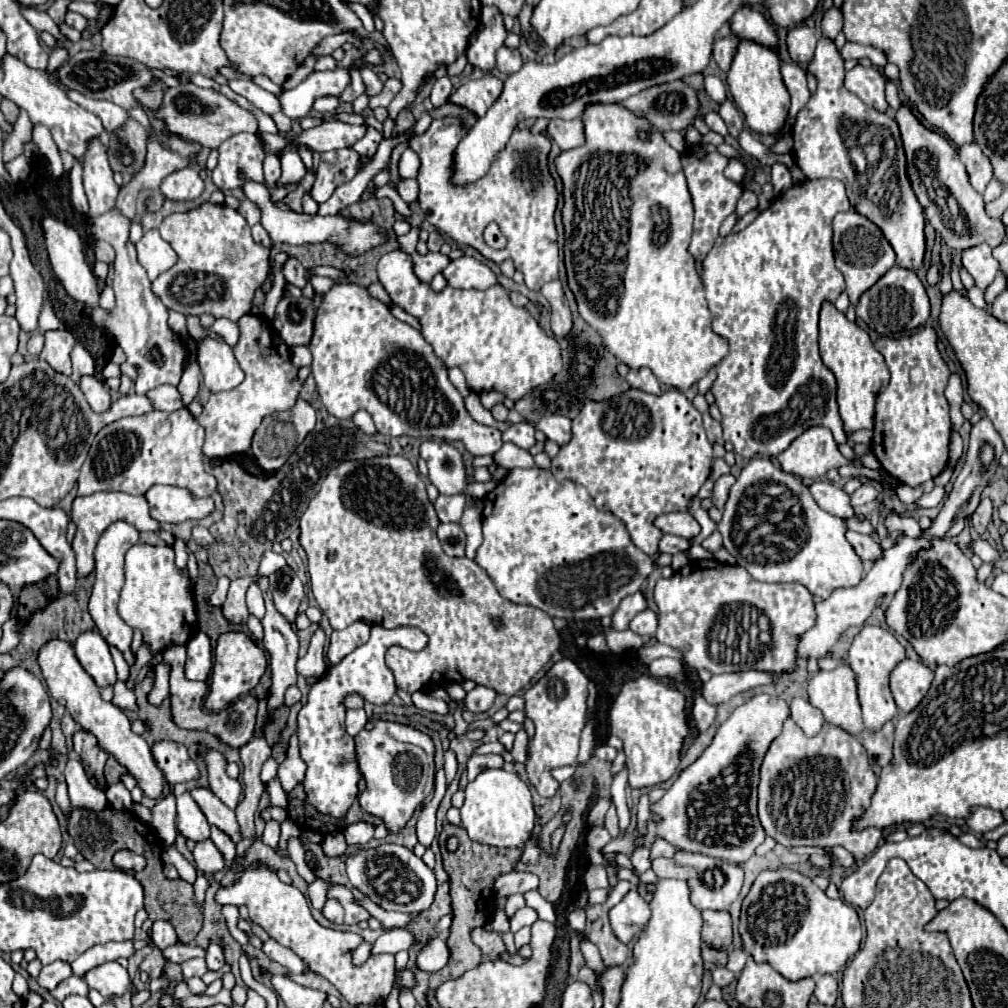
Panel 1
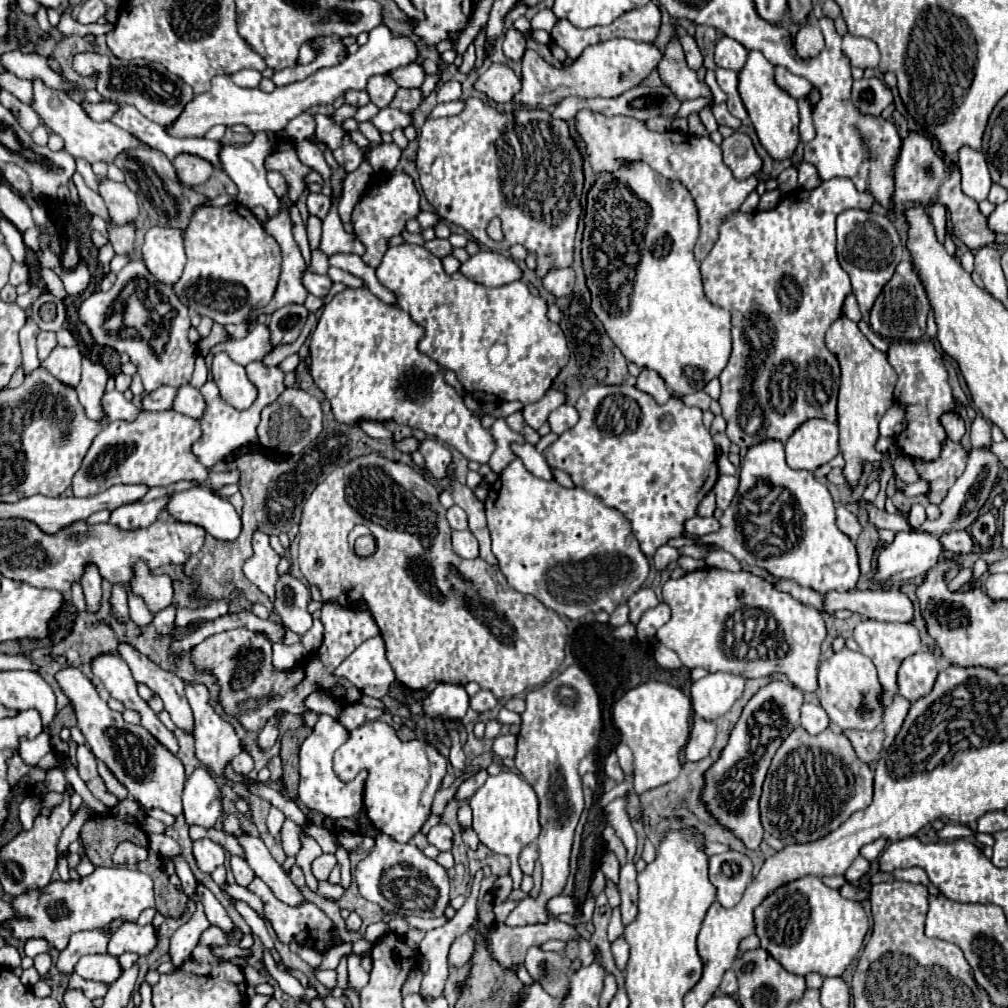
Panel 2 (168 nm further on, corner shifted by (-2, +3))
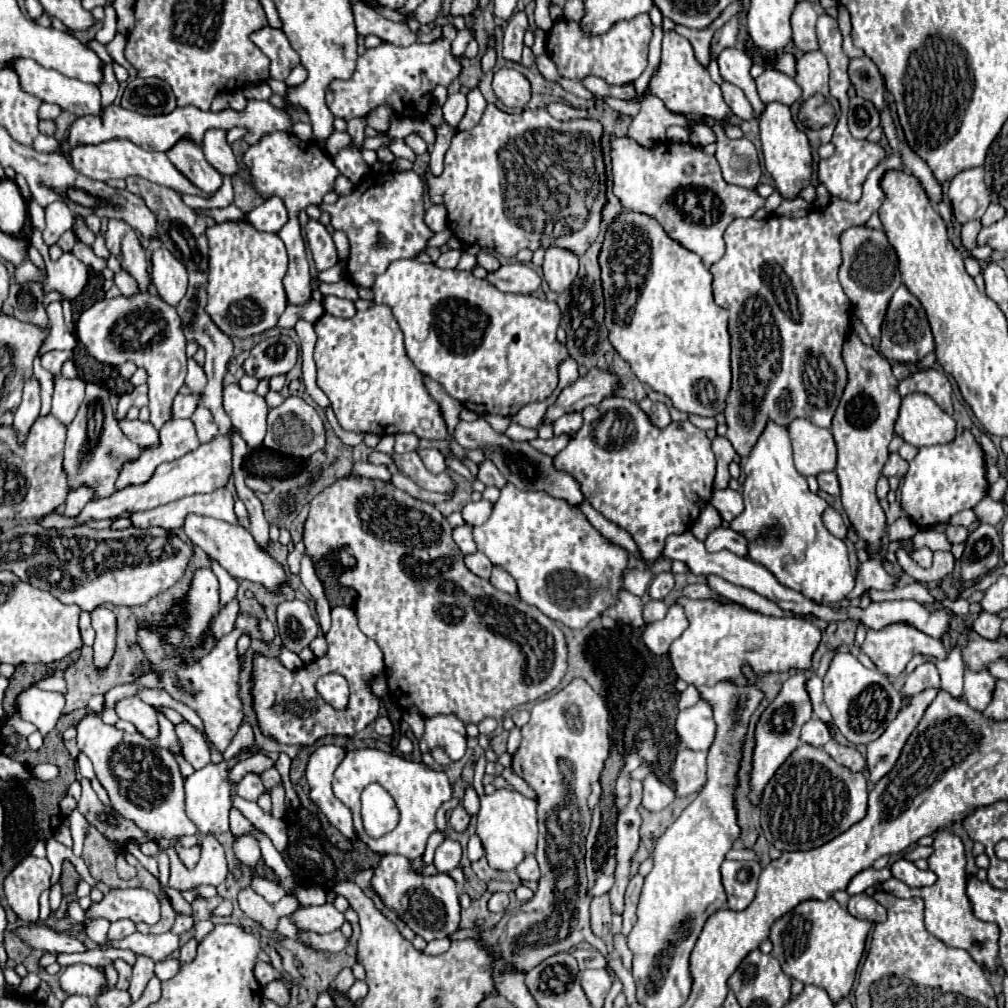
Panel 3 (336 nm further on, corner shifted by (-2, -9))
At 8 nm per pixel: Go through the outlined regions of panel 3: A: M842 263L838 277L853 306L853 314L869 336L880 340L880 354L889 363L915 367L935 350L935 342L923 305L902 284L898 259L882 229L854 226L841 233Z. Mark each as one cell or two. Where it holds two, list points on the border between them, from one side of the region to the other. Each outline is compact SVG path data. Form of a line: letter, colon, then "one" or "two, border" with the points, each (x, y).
A: two, border (901, 282), (890, 297), (881, 324), (879, 339)

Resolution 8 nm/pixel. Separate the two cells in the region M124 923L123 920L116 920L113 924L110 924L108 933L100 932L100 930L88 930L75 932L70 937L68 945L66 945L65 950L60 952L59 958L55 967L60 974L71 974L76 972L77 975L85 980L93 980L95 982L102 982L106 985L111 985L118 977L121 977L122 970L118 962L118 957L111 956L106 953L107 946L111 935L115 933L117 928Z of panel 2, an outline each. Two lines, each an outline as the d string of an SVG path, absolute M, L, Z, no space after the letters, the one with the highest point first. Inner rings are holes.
M116 920L110 924L108 933L100 932L100 930L88 930L75 932L70 937L65 950L60 952L55 967L60 974L73 973L77 962L84 955L102 954L105 955L111 935L115 933L117 928L124 923L123 920Z
M105 953L84 955L78 960L74 972L85 980L111 985L124 971L119 965L118 957Z

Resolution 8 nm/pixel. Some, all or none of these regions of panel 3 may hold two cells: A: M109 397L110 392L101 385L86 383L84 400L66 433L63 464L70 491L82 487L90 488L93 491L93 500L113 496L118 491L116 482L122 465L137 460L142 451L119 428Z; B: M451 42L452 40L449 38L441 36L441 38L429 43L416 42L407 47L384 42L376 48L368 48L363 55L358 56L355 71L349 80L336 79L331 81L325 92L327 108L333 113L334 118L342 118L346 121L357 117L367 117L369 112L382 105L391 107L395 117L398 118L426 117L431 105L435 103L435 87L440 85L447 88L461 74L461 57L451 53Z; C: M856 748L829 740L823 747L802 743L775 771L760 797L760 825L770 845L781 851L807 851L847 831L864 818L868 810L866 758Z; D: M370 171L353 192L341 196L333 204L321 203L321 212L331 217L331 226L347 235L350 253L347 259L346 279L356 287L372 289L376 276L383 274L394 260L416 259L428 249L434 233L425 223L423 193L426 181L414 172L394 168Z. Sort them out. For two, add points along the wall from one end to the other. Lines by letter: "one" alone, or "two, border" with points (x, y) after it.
A: one
B: one
C: two, border (822, 747), (826, 753), (841, 765), (844, 765), (851, 771), (864, 773)
D: one

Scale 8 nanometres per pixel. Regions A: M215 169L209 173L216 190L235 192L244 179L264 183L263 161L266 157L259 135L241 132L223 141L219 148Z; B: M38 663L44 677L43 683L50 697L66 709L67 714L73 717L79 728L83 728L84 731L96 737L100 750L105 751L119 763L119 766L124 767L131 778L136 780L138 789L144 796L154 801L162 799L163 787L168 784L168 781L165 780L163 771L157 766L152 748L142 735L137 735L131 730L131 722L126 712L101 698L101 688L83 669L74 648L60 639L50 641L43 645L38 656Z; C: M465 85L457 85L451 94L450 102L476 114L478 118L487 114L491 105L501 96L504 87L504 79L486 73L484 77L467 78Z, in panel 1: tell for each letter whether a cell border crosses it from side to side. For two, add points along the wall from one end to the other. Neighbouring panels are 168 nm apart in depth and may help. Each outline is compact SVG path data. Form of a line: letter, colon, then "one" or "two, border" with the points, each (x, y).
A: one
B: one
C: one

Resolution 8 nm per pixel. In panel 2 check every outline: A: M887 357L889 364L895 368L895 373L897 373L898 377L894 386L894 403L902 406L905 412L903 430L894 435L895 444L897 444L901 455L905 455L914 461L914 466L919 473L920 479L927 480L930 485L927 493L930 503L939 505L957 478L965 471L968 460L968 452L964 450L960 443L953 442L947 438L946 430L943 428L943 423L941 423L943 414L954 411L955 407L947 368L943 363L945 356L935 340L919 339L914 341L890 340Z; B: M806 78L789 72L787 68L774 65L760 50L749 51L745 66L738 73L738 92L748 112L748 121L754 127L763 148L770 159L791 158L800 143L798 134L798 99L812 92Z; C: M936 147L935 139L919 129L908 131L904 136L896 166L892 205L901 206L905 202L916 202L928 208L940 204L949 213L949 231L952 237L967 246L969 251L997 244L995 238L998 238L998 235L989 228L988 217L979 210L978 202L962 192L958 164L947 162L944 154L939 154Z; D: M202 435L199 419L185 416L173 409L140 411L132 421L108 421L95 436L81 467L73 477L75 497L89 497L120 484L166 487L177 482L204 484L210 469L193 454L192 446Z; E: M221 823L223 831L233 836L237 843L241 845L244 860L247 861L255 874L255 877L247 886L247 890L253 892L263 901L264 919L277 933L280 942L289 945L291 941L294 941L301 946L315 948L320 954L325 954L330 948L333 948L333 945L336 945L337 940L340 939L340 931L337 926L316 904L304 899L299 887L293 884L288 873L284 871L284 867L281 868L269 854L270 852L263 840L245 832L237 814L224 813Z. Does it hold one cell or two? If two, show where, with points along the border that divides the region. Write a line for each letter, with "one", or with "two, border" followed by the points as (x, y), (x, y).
A: two, border (946, 437), (942, 442), (940, 453), (934, 460), (923, 461), (917, 459), (914, 461)
B: two, border (775, 65), (773, 69), (774, 81), (783, 90), (797, 99)
C: one
D: one
E: two, border (255, 877), (258, 877), (278, 899), (291, 906), (305, 900)

